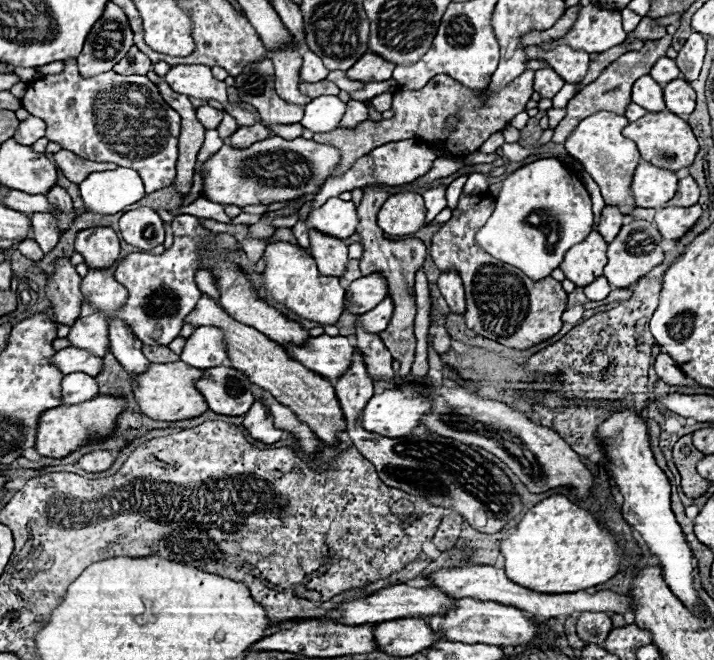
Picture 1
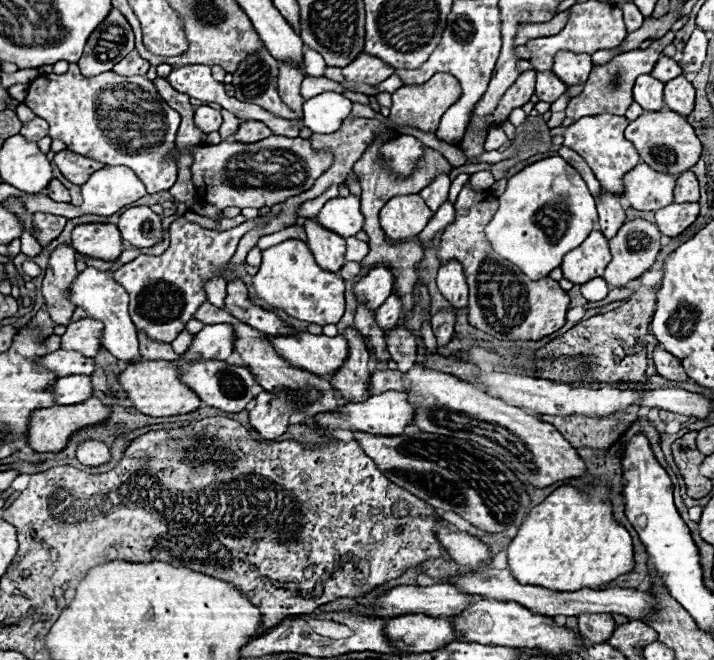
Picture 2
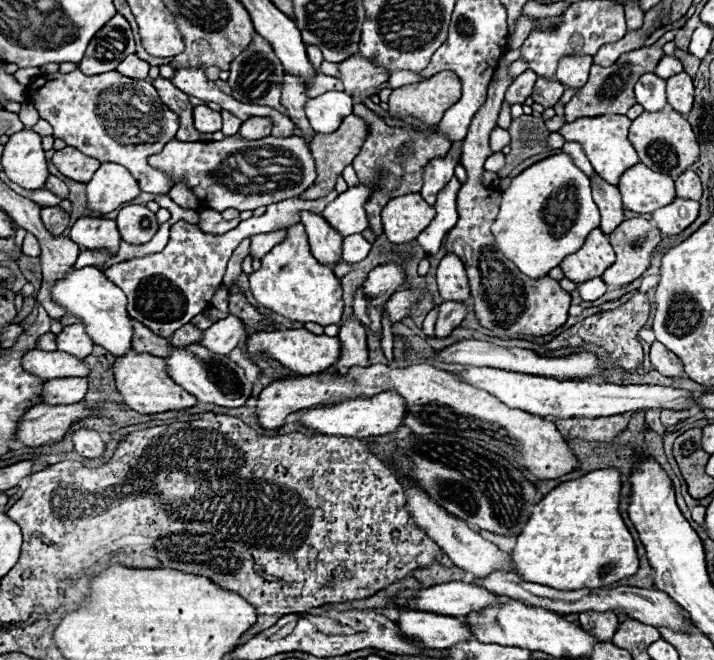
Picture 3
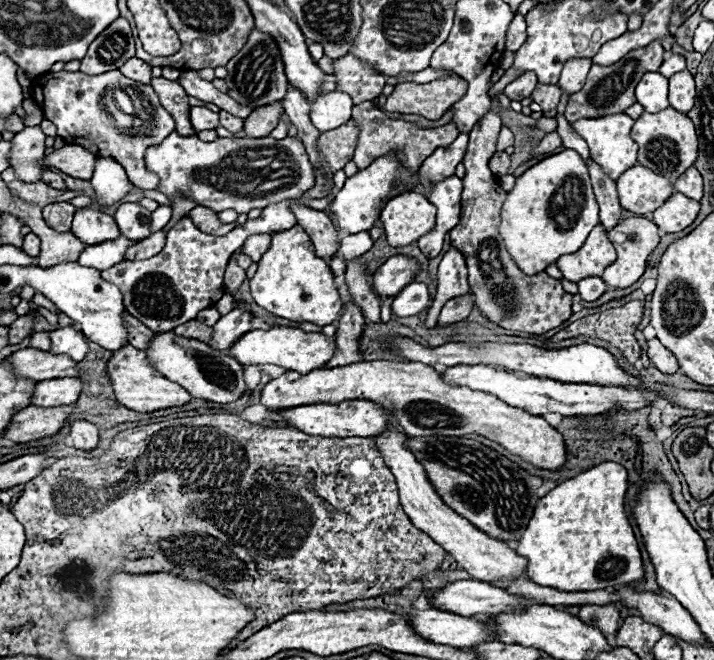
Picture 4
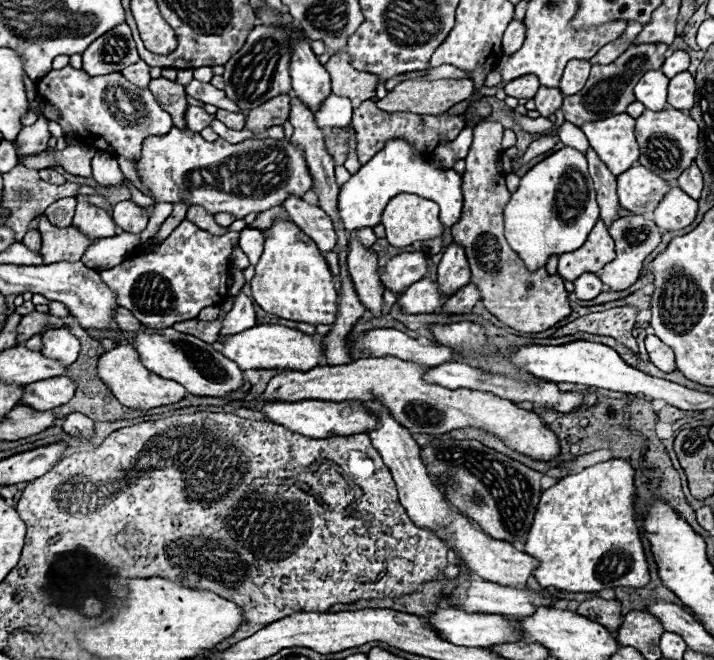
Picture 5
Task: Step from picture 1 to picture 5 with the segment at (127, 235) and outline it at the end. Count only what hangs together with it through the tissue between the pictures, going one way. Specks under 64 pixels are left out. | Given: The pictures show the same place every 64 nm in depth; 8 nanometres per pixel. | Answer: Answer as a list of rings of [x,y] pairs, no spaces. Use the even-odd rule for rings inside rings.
[[[132,200],[118,202],[114,206],[114,214],[112,216],[114,216],[116,226],[120,226],[124,232],[130,232],[130,234],[140,234],[148,226],[146,210],[140,208],[138,204],[134,204]]]

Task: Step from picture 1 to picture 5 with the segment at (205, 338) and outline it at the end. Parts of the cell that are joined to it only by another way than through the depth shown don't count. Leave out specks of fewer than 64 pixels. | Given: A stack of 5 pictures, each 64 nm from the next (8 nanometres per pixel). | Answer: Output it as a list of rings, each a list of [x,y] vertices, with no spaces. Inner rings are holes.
[[[240,292],[238,296],[234,296],[234,308],[232,308],[232,310],[224,316],[224,320],[222,320],[220,338],[226,338],[226,336],[230,336],[230,334],[244,332],[244,330],[252,328],[254,324],[256,324],[254,306],[252,306],[250,298]]]

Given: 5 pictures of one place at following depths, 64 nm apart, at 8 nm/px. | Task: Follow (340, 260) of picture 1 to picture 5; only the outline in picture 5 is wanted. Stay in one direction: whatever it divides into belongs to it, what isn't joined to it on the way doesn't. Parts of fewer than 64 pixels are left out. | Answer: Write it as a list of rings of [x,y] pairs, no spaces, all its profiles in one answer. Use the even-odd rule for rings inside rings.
[[[288,198],[284,200],[284,210],[290,214],[292,222],[306,232],[316,246],[320,248],[322,254],[332,252],[336,246],[336,232],[332,226],[332,220],[328,218],[328,214],[324,214],[322,208],[306,204],[302,198]]]

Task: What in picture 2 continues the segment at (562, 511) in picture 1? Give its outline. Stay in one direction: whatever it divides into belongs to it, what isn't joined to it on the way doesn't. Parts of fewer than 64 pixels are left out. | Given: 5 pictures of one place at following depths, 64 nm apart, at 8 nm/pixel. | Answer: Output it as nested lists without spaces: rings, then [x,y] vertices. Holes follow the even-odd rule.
[[[562,486],[554,490],[542,504],[534,506],[528,518],[522,522],[518,534],[508,544],[508,570],[520,584],[542,586],[556,592],[572,592],[582,588],[598,588],[622,574],[628,574],[634,566],[630,534],[612,518],[612,504],[608,500],[608,488],[598,486]]]

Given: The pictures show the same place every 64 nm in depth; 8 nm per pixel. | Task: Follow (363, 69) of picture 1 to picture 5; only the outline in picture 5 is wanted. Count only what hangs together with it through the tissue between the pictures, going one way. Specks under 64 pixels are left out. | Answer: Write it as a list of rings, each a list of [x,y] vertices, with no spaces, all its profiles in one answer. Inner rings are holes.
[[[346,52],[334,54],[328,60],[326,70],[332,76],[332,92],[348,96],[354,108],[360,106],[364,100],[370,100],[376,96],[376,86],[380,78],[376,78],[374,74],[356,70]]]

